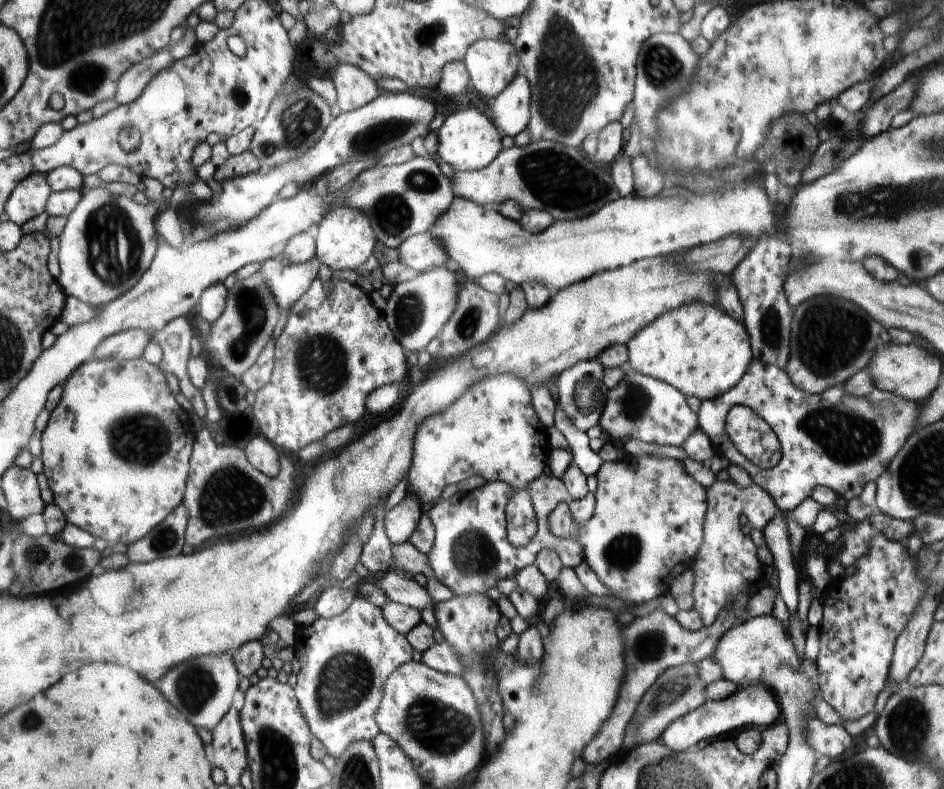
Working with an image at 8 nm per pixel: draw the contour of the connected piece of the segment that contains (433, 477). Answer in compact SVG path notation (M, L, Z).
M515 374L487 376L477 388L469 390L469 396L453 404L449 412L433 416L417 434L417 460L413 460L413 472L409 474L409 494L415 494L425 508L431 508L441 500L445 486L471 476L505 482L515 492L507 504L509 542L513 546L531 546L539 530L531 486L545 476L551 450L547 428L533 408L533 390Z

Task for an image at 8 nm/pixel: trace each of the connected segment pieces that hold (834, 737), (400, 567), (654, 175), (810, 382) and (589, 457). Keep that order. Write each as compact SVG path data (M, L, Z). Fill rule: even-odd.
M809 718L807 722L807 732L809 732L809 744L823 756L835 758L841 752L845 752L851 744L851 738L841 726L827 726L821 724L821 720Z
M405 542L405 544L395 544L393 546L393 564L391 564L391 570L397 570L397 572L407 572L411 576L425 576L425 578L433 578L435 572L431 568L431 558L421 554L411 542Z
M643 154L631 158L631 172L633 172L633 196L655 198L665 188L665 176L661 176L655 164L647 162Z
M815 296L813 300L799 304L791 320L791 356L783 370L789 374L797 390L805 390L813 396L843 386L857 372L865 370L875 348L875 338L881 330L881 326L857 306L841 308L835 304L851 302L833 296Z
M557 402L557 408L555 408L555 424L553 428L557 428L563 438L567 440L569 448L571 448L571 456L573 456L573 462L575 466L579 468L579 472L587 478L587 476L595 476L597 470L601 468L601 460L599 456L589 450L589 438L585 432L579 432L565 416L565 412L561 410L561 404Z

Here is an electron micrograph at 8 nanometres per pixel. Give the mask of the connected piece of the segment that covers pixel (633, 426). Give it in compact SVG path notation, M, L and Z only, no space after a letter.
M625 360L621 366L623 378L607 392L607 400L601 412L601 424L603 436L611 442L625 442L625 440L641 440L641 442L653 442L659 446L677 446L685 444L689 440L689 434L699 428L697 414L693 414L687 408L685 394L677 392L673 386L643 376L641 372L633 370L633 366Z

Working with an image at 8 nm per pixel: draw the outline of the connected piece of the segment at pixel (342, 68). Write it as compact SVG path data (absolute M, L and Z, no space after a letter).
M339 64L333 76L333 84L339 94L337 106L341 108L341 114L355 112L371 104L383 92L379 82L375 82L367 72L359 70L353 64Z

